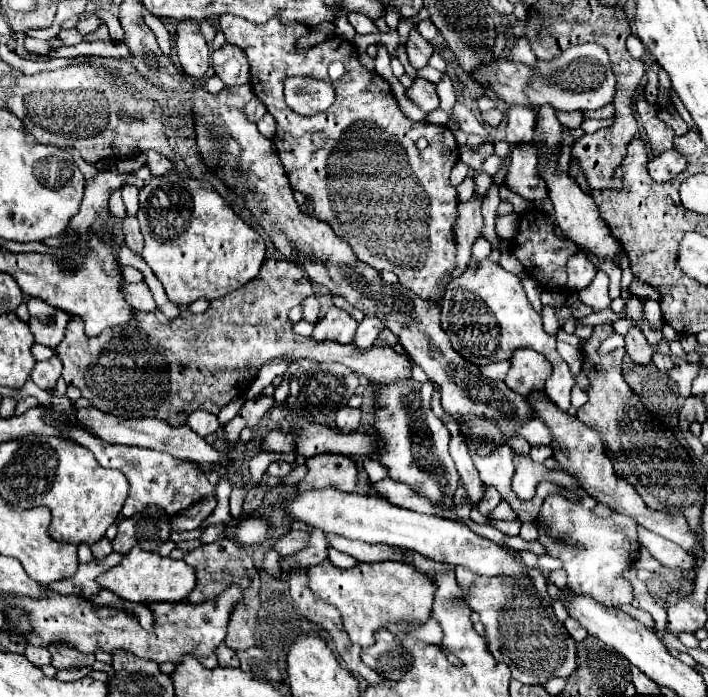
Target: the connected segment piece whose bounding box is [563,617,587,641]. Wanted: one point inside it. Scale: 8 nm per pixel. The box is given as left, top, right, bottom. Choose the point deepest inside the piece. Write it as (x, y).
(573, 628)

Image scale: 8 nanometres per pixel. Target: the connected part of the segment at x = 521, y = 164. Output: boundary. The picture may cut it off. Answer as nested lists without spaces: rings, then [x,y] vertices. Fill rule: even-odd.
[[[521,143],[511,149],[511,165],[505,185],[529,201],[541,201],[547,195],[543,179],[537,177],[537,153],[531,143]]]

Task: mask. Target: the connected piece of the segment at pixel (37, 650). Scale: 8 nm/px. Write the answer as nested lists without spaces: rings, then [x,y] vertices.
[[[27,645],[25,657],[27,657],[33,665],[37,665],[37,667],[43,667],[43,665],[49,665],[49,663],[51,663],[51,655],[49,655],[49,651],[43,649],[43,647]]]

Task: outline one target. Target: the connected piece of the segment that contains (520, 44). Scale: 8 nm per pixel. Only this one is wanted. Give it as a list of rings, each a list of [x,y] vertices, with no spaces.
[[[517,37],[517,39],[513,41],[513,47],[509,49],[507,59],[509,59],[509,61],[521,61],[521,63],[527,63],[527,65],[531,65],[531,67],[533,67],[535,61],[537,61],[535,53],[531,51],[531,43],[527,43],[527,39],[523,39],[523,37]]]

